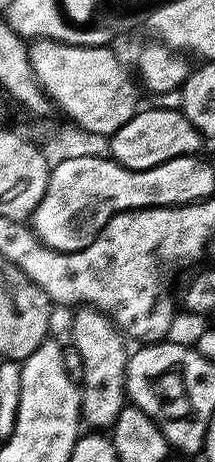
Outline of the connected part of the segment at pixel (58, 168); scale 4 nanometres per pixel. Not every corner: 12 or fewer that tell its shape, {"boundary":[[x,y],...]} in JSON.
{"boundary":[[105,154],[52,165],[31,217],[60,252],[116,212],[196,204],[184,156],[132,172]]}

